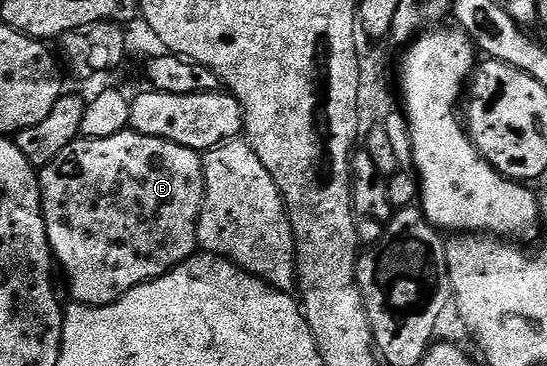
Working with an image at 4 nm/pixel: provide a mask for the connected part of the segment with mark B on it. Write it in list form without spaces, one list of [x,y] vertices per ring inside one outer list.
[[[128,127],[117,135],[109,135],[109,139],[93,139],[83,137],[75,141],[53,163],[42,166],[38,170],[39,190],[43,192],[43,218],[49,235],[51,252],[54,260],[63,268],[67,276],[67,289],[71,292],[70,300],[77,305],[108,305],[113,303],[122,293],[128,293],[146,281],[157,279],[161,275],[170,273],[183,261],[195,256],[199,245],[199,212],[203,206],[203,196],[207,190],[207,181],[203,178],[203,159],[200,150],[181,147],[172,141],[157,139],[149,135],[141,135]]]

